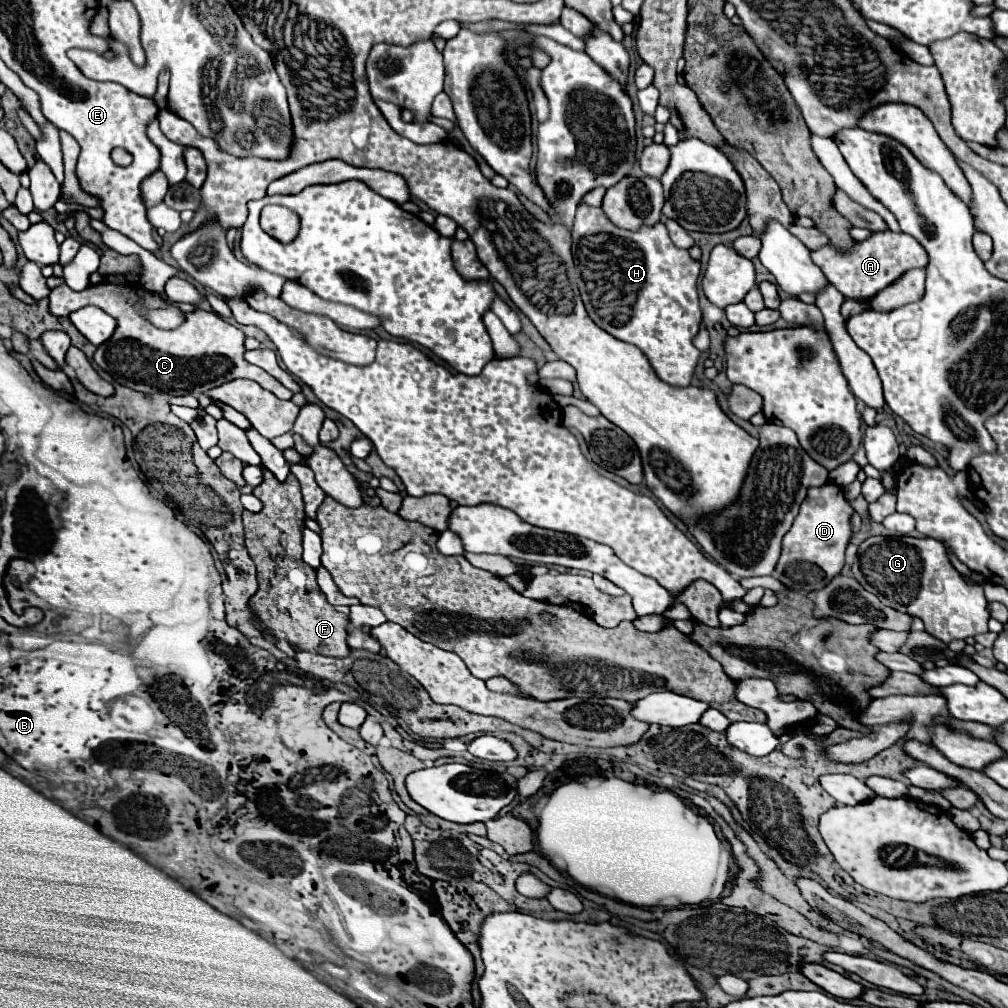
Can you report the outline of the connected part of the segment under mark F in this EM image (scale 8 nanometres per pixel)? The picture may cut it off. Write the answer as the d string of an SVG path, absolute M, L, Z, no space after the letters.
M265 470L265 480L253 490L261 500L263 510L259 514L243 512L245 546L257 566L259 590L251 598L251 608L257 618L273 630L287 634L289 644L295 650L319 652L323 656L345 658L347 646L347 612L345 606L331 606L325 594L317 586L315 570L301 560L301 528L305 520L303 498L297 478L291 474L285 484Z

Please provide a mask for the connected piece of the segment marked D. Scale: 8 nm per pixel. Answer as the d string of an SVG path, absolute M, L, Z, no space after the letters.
M829 482L823 488L811 488L807 498L801 504L801 510L783 538L781 558L775 566L773 578L777 578L783 586L799 592L815 592L821 590L835 578L845 562L845 548L853 536L851 504L843 496L843 488Z

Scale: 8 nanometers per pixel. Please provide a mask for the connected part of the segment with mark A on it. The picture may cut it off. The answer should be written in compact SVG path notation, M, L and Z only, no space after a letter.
M873 232L867 240L855 242L847 252L841 252L833 244L825 244L823 248L813 250L811 258L819 268L823 268L823 274L827 274L827 280L845 296L851 300L867 302L873 298L879 290L893 284L899 276L903 276L911 268L923 268L927 264L927 252L925 248L909 234L903 232Z

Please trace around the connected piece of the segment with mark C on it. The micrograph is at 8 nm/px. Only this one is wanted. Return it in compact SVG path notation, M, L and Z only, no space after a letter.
M101 282L95 286L87 286L81 292L75 292L67 284L61 284L49 294L49 312L56 317L69 316L87 304L99 306L117 320L117 330L113 338L97 348L95 362L99 364L101 370L109 372L115 382L127 388L133 388L143 394L183 392L197 396L199 392L231 382L235 378L247 378L257 382L261 388L273 392L281 400L291 400L293 396L293 392L287 390L283 384L279 384L273 376L267 376L267 372L263 372L259 366L249 364L243 358L245 334L227 320L219 318L215 312L195 308L193 312L185 314L185 320L179 328L161 330L155 328L139 312L139 308L135 308L135 304L143 304L143 308L163 308L163 300L159 300L151 292L145 292L141 298L139 292L135 292L135 284L129 282L125 284Z

